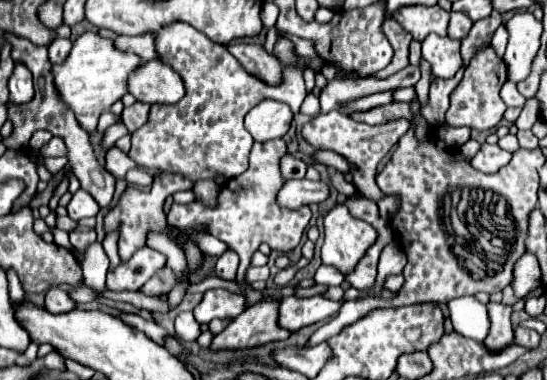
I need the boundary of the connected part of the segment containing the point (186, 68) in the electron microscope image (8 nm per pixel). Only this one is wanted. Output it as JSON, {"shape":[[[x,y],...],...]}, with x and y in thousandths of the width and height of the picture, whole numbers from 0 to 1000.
{"shape":[[[342,61],[309,66],[305,82],[283,97],[283,113],[294,161],[335,203],[342,245],[320,276],[276,276],[272,318],[239,355],[243,387],[236,413],[254,434],[331,455],[349,476],[389,471],[393,461],[411,461],[415,471],[441,461],[452,445],[452,413],[463,382],[459,350],[444,334],[452,292],[492,250],[510,250],[514,271],[525,271],[536,297],[547,297],[550,271],[565,250],[550,182],[539,166],[536,118],[517,97],[503,118],[503,150],[517,171],[517,218],[506,229],[492,229],[452,192],[411,118],[378,103]]]}

